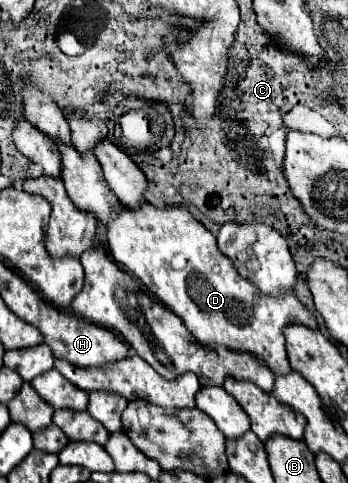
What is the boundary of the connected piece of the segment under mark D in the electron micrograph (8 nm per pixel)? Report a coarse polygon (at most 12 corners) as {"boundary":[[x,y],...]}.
{"boundary":[[185,209],[107,223],[113,261],[199,343],[291,373],[283,329],[261,295]]}

